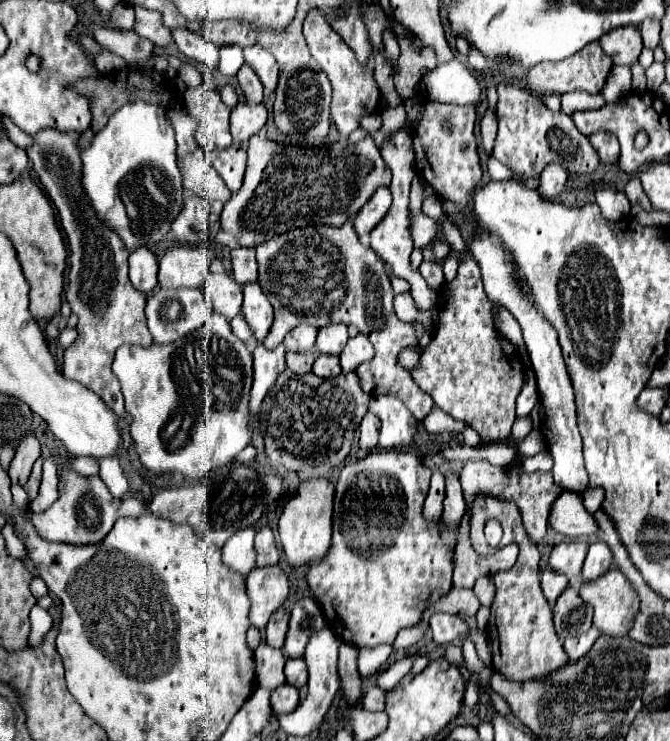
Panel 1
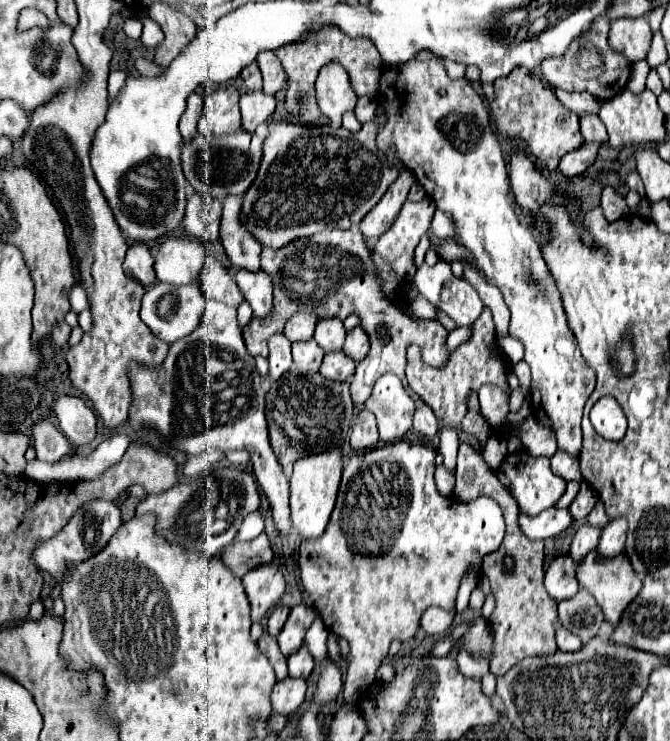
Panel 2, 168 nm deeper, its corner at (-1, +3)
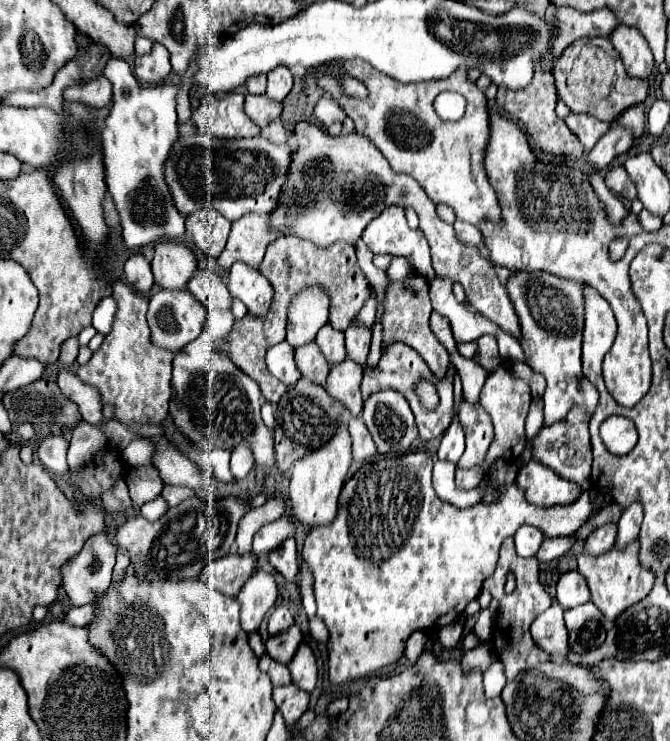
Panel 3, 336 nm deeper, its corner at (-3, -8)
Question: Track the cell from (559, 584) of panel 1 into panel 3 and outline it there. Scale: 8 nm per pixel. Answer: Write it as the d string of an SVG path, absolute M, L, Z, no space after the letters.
M567 571L559 577L555 599L563 609L573 609L589 601L589 587L579 571Z

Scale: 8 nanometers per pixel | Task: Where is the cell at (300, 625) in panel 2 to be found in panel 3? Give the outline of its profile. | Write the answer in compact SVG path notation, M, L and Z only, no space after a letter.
M297 625L289 627L289 631L285 631L283 635L275 635L275 637L269 637L269 641L265 643L267 647L267 653L279 661L279 663L289 663L293 659L293 655L297 653L299 645L303 641L303 633Z

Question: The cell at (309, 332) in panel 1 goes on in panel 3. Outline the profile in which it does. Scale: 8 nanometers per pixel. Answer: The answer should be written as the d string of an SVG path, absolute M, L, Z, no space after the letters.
M309 287L293 299L289 307L287 343L291 347L307 345L315 339L317 331L327 323L329 299L321 287Z

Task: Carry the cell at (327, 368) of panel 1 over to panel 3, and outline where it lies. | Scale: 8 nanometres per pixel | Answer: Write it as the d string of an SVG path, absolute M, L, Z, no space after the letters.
M345 359L343 363L337 363L331 367L325 389L327 393L341 401L353 415L359 415L363 409L363 399L361 399L361 377L363 377L363 367L351 359Z

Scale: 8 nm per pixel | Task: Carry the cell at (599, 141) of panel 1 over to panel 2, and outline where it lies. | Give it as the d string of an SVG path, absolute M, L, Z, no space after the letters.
M581 114L579 124L581 124L581 134L585 142L607 142L609 140L607 130L601 124L597 114Z

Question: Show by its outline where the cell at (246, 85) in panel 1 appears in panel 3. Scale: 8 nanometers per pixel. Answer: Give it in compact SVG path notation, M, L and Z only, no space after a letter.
M253 75L251 79L247 79L247 91L251 95L263 95L265 93L265 87L267 87L265 75Z

